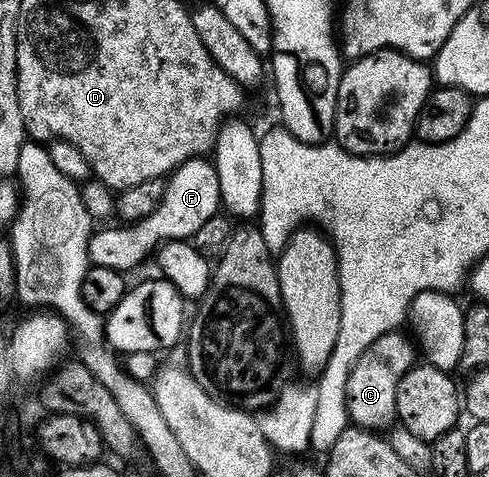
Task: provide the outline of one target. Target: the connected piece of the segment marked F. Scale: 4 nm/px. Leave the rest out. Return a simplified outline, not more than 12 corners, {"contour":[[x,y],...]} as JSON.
{"contour":[[204,157],[167,178],[146,218],[95,230],[93,266],[130,272],[160,245],[189,240],[221,208]]}

